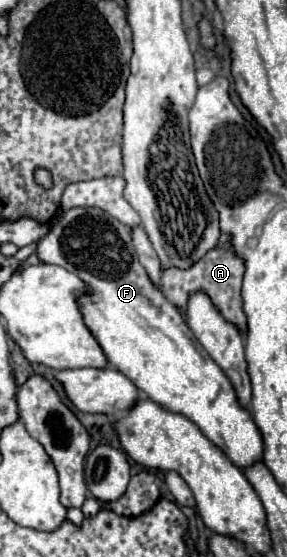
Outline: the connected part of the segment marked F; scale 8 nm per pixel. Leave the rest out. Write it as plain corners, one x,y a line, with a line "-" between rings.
71,208
63,214
61,222
57,222
49,230
49,234
37,242
35,254
43,264
57,264
77,274
85,282
85,294
79,296
79,310
83,314
85,326
99,342
107,356
107,362
115,370
125,374
141,392
145,392
153,402
157,402
165,410
179,412
187,416
191,422
195,422
201,428
201,432
215,446
219,446
235,466
247,468
253,462
261,460
263,440
261,432
253,422
253,416
249,414
249,410
239,406
237,394
229,378
209,358
209,354
205,354
205,348
197,342
197,338
193,338
193,332
189,330
189,326
185,326
183,314
149,280
131,244
129,226
121,224
117,218
99,208

